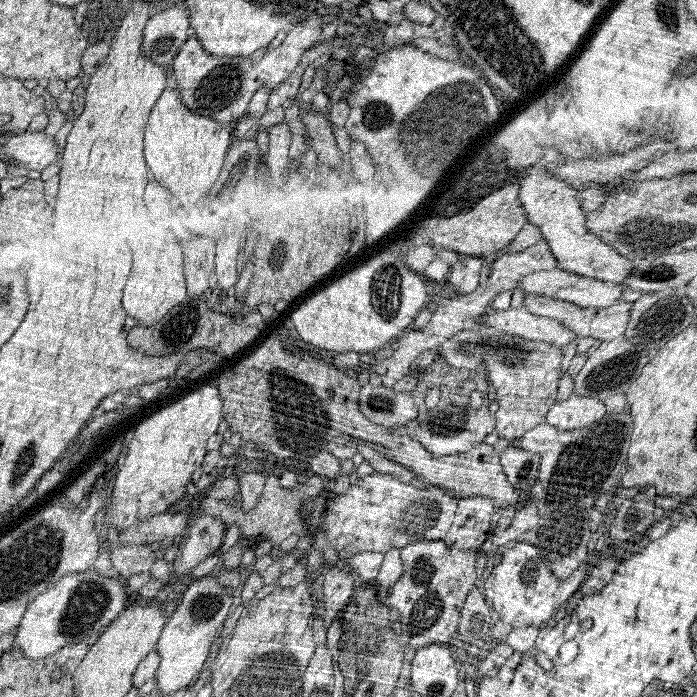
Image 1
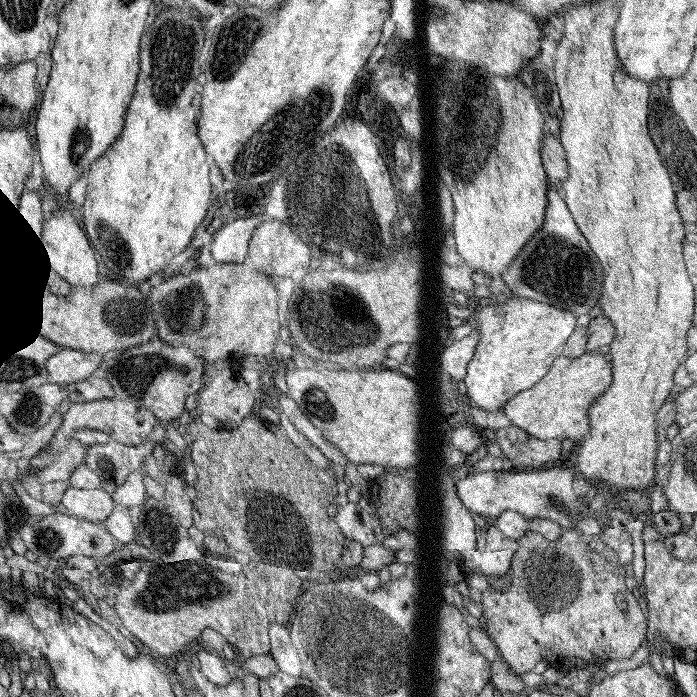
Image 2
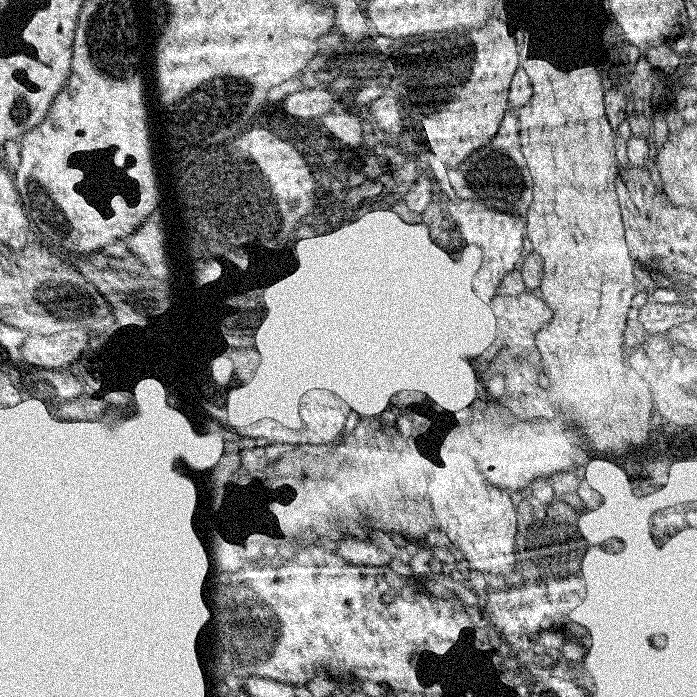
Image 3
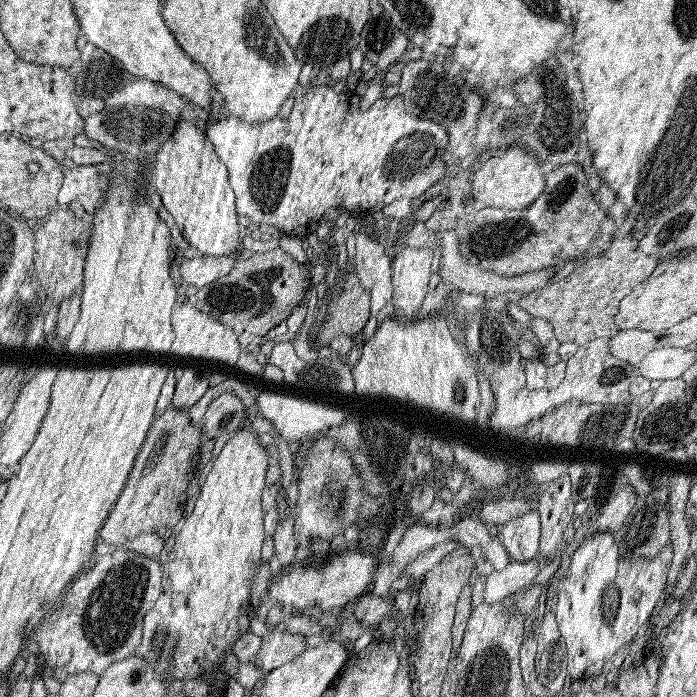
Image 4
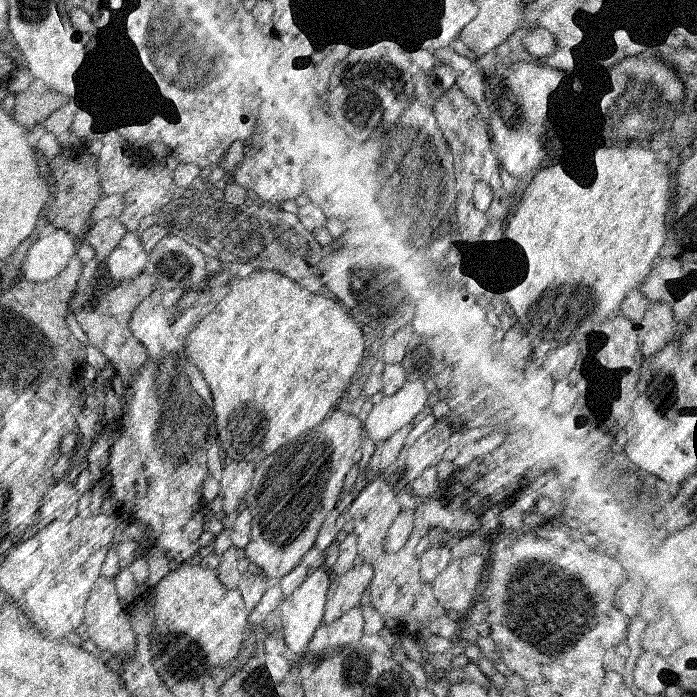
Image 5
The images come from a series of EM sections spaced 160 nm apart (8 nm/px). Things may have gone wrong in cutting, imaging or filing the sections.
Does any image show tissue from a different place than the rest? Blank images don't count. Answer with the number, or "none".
5

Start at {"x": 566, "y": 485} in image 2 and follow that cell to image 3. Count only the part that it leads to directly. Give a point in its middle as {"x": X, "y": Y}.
{"x": 514, "y": 465}

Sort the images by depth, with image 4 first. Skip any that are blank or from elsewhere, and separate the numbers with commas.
4, 1, 3, 2

